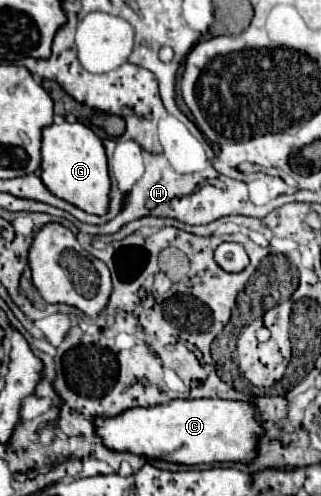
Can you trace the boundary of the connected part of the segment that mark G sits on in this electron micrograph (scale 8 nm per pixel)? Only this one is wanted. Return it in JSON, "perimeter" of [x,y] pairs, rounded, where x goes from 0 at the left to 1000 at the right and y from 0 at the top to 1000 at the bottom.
{"perimeter":[[[162,248],[131,264],[131,353],[137,373],[268,429],[318,433],[343,413],[343,357],[312,276],[255,248]]]}

